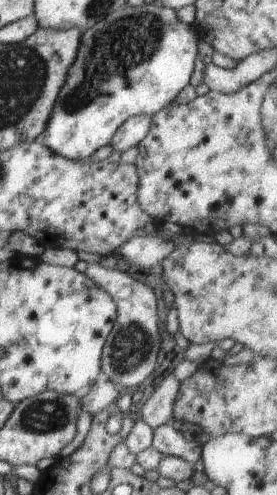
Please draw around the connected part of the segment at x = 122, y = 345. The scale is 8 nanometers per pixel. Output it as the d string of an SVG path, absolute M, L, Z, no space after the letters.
M78 260L74 268L99 284L117 306L115 326L102 351L101 379L115 383L122 391L140 386L154 372L161 345L157 298L153 288L133 280L132 275L117 264L102 266Z

